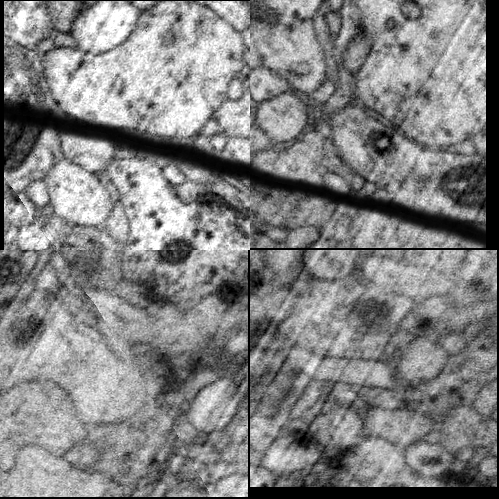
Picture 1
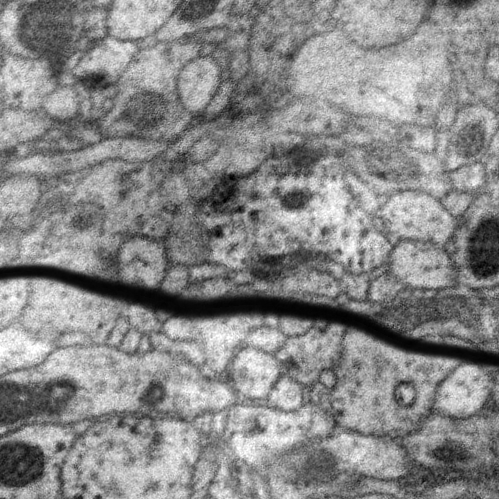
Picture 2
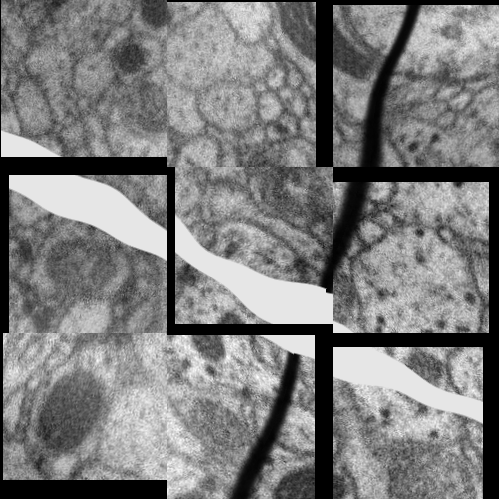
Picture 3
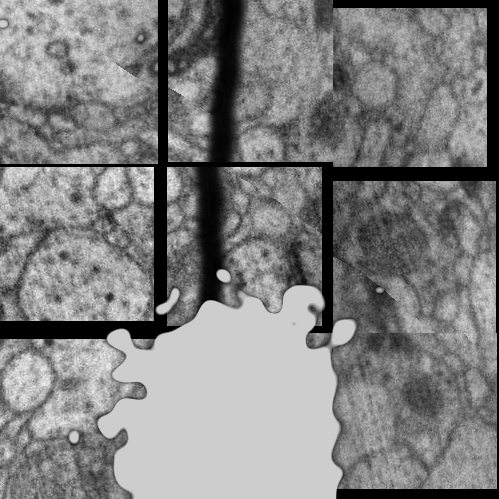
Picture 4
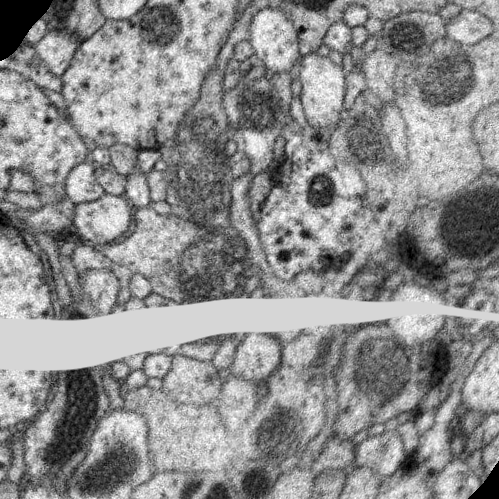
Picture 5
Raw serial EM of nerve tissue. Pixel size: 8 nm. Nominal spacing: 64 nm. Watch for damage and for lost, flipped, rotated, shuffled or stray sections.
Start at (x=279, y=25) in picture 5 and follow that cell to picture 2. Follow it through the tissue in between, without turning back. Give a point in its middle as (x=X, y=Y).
(x=422, y=264)

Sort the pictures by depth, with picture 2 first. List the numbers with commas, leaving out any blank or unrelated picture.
2, 1, 4, 3, 5

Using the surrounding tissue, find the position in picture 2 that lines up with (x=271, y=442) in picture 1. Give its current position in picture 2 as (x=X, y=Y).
(x=128, y=66)

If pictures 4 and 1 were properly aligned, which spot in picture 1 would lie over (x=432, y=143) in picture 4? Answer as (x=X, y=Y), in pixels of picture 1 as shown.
(x=367, y=423)

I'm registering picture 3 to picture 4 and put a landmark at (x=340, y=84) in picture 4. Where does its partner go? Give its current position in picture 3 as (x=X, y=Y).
(x=127, y=65)

